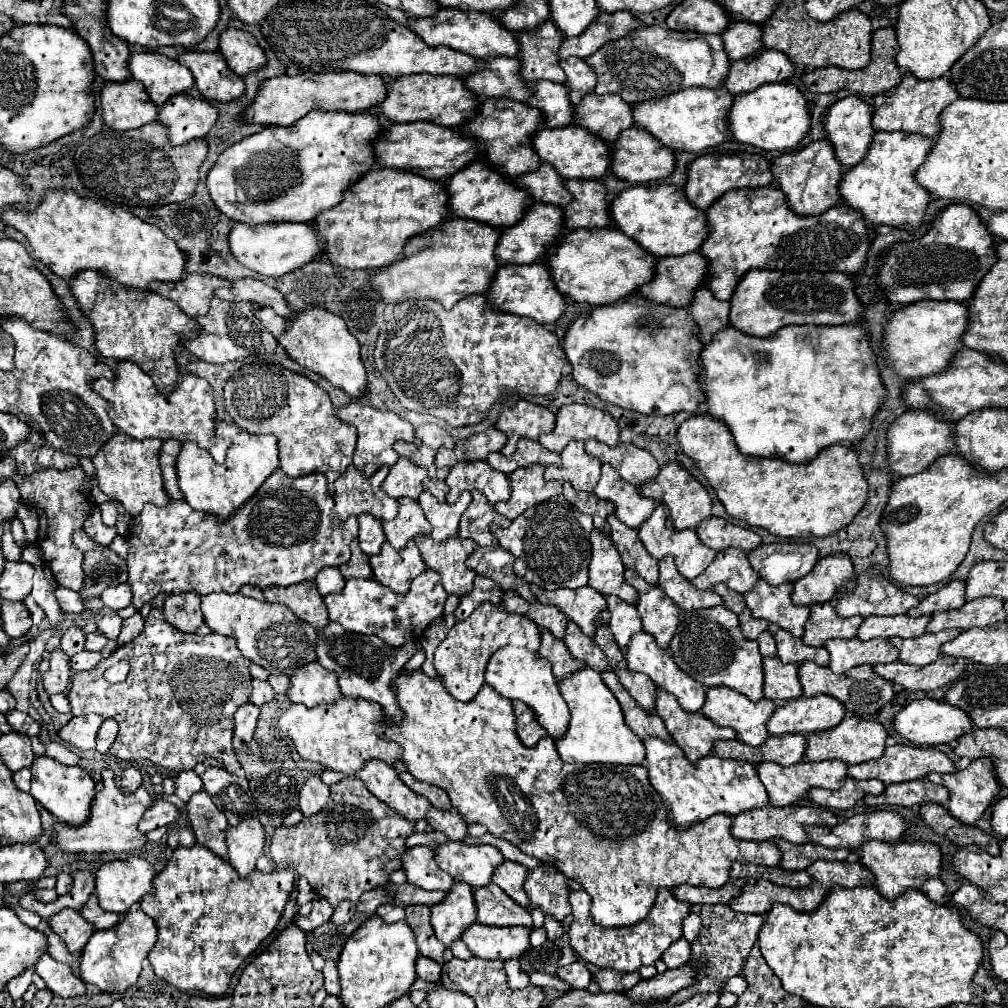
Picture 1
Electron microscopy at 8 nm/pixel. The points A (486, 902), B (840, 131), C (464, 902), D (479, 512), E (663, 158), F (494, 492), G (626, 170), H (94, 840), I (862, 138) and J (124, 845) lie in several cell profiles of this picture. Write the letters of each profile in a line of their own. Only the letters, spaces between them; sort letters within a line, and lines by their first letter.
A
B I
C
D
E G
F
H J

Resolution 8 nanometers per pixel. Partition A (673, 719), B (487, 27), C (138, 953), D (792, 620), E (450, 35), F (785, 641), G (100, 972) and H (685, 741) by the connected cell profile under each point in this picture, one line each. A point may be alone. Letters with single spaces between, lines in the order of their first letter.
A H
B E
C G
D
F

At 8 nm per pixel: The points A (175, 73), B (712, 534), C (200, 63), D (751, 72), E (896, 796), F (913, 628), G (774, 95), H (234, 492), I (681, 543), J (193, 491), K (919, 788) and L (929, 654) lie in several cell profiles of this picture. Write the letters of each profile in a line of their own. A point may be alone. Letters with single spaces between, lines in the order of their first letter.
A
B
C
D
E K
F
G
H J
I
L

